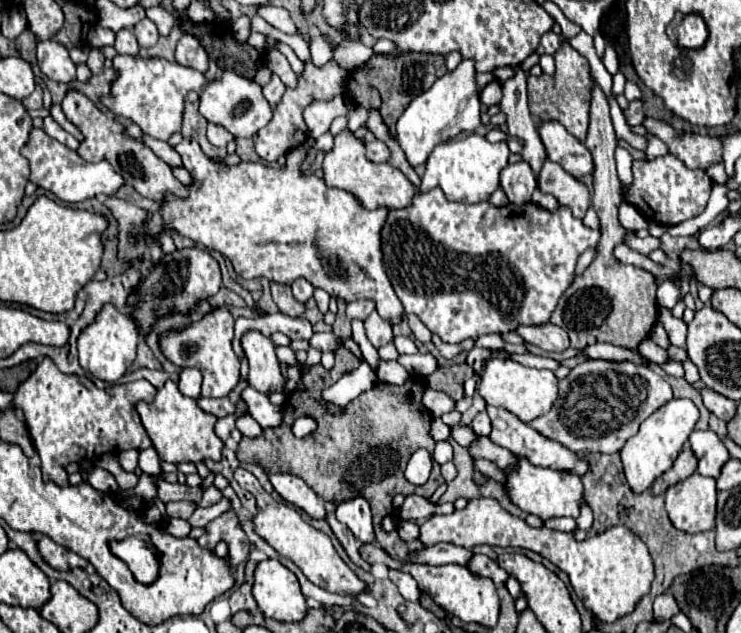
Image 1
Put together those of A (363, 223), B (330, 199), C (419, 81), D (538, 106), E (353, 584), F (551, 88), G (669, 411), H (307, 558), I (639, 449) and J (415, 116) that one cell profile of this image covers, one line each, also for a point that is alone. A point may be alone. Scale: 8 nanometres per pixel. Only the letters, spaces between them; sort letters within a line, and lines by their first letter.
A B
C
D F
E H
G I
J

